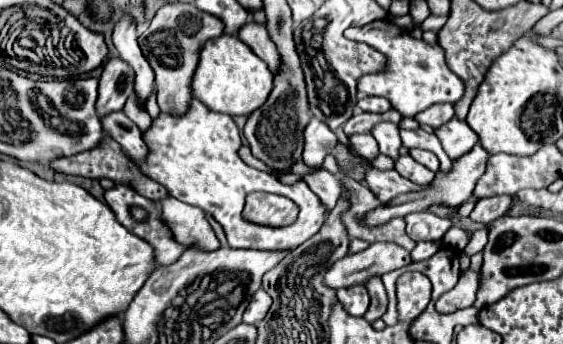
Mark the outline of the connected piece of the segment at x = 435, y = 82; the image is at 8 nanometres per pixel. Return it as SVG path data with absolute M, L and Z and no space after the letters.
M379 20L361 28L347 28L345 36L349 40L367 42L369 46L373 46L375 50L381 50L389 58L389 66L385 72L363 76L359 80L357 88L363 96L387 98L401 116L415 116L427 106L441 104L441 102L455 104L461 98L465 84L453 72L449 72L445 64L445 52L441 50L439 44L429 46L423 40L415 40L407 34L407 30L395 26L389 20Z

